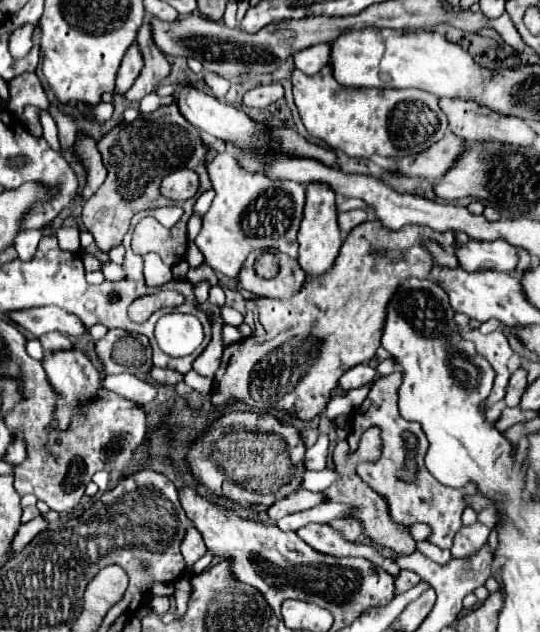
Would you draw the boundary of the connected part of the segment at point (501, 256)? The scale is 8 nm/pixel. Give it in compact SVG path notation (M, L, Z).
M470 240L462 246L456 246L456 258L468 272L512 272L518 264L518 248L512 248L512 244L508 244L506 240Z

